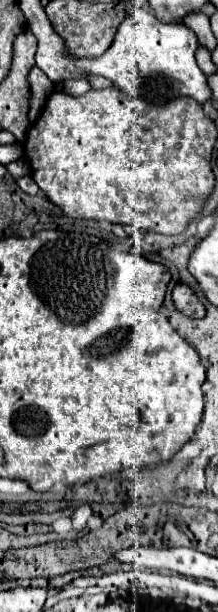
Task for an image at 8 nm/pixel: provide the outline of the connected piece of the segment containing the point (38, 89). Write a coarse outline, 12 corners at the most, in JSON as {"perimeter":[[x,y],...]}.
{"perimeter":[[35,66],[29,72],[31,96],[28,118],[43,111],[53,82]]}

